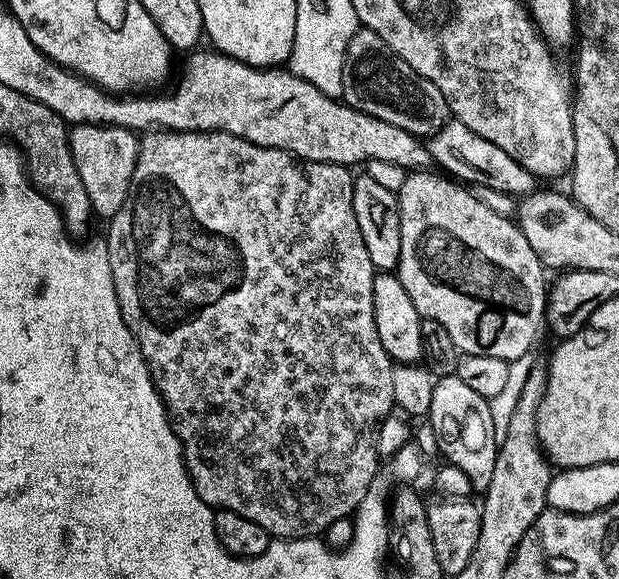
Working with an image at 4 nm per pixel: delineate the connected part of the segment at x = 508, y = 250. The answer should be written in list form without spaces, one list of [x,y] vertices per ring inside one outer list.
[[[426,168],[406,173],[401,189],[396,191],[399,204],[397,279],[407,288],[407,296],[411,296],[411,304],[415,304],[422,319],[447,328],[447,336],[451,336],[461,354],[499,356],[499,360],[514,362],[534,349],[533,341],[541,326],[543,330],[546,267],[541,265],[541,257],[527,244],[527,236],[523,236],[512,217],[487,208],[468,185],[433,172]]]

